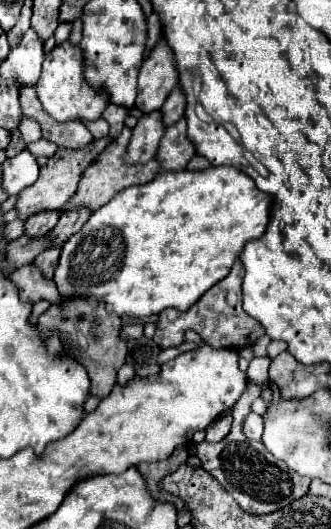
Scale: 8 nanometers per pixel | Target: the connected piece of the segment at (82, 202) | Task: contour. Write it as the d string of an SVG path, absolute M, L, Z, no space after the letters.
M123 128L121 134L99 156L93 158L93 162L85 168L83 178L79 180L79 188L77 188L75 196L59 212L75 210L79 206L85 206L87 210L97 210L101 204L111 200L117 192L129 188L129 186L135 186L135 184L147 184L161 172L161 168L157 168L155 160L151 160L147 164L141 164L141 166L125 166L125 162L121 162L121 154L125 154L125 146L129 142L129 134L131 134L131 128Z

